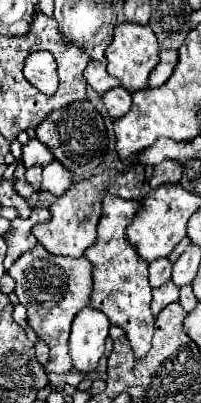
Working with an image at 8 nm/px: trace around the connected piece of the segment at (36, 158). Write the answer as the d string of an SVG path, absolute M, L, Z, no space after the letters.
M29 139L27 145L23 145L23 165L29 169L33 165L47 165L49 161L53 161L51 151L47 149L47 145L39 143L37 139Z

